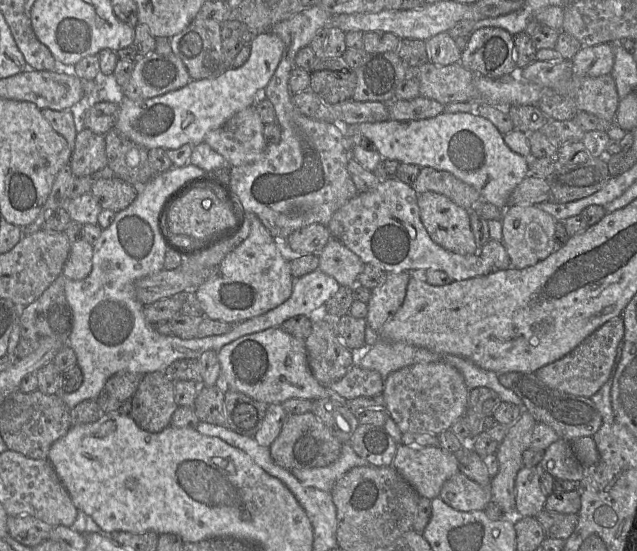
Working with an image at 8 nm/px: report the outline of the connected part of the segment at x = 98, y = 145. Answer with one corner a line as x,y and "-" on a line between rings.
80,128
70,157
73,176
91,175
107,164
104,135

